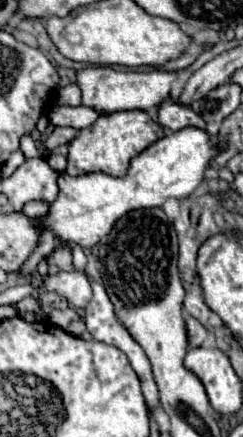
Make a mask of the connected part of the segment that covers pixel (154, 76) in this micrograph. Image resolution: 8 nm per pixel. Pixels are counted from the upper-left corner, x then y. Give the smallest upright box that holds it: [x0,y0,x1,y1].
[78,67,178,111]

